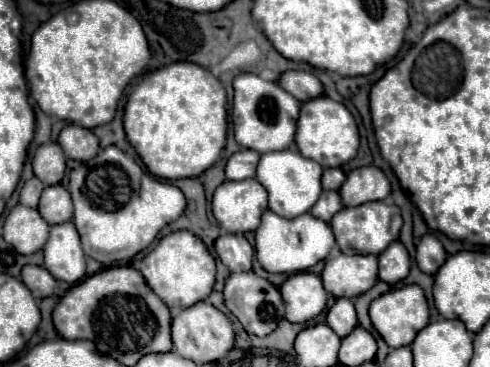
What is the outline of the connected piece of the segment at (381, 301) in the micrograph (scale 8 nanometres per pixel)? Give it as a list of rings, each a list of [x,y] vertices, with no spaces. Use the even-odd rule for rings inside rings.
[[[404,285],[400,289],[392,289],[392,291],[384,293],[382,297],[372,301],[370,319],[376,327],[376,331],[382,335],[382,339],[390,347],[410,345],[414,341],[414,335],[418,335],[418,331],[422,331],[422,327],[426,327],[426,323],[430,321],[430,311],[428,311],[424,291],[418,285]]]

